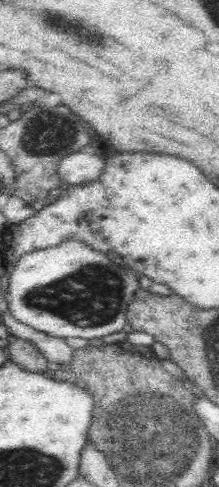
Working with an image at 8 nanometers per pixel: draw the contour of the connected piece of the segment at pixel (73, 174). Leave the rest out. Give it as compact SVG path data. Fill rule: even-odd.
M77 152L60 161L59 175L71 186L84 186L96 182L106 170L106 161L99 155Z

